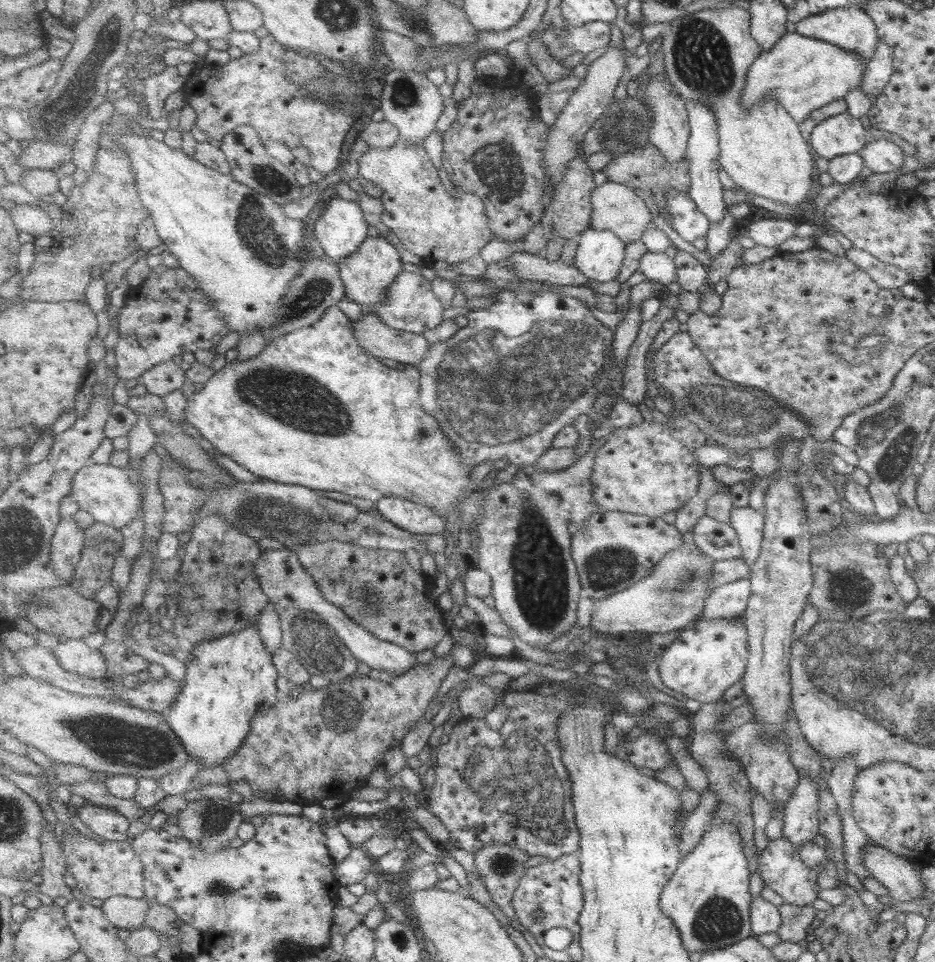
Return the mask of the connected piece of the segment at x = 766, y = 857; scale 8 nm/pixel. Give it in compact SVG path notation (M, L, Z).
M784 836L769 840L756 861L758 862L756 870L763 881L763 886L771 888L778 897L782 898L783 903L802 907L811 905L813 900L818 898L817 892L820 888L817 886L817 881L819 881L821 875L809 870L801 862L797 849Z

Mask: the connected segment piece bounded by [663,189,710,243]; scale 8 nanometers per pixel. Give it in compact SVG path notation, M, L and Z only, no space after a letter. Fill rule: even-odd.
M669 189L663 194L666 211L672 215L669 225L687 242L706 236L710 222L691 200L690 193Z

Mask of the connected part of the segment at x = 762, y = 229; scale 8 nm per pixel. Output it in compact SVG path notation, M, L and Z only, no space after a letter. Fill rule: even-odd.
M765 219L757 220L743 226L740 232L749 236L756 245L773 248L783 240L795 234L796 221L793 219Z

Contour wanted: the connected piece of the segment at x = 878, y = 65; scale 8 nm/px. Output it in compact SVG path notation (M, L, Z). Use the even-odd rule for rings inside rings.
M879 41L871 60L865 66L865 72L862 74L860 87L865 96L868 98L880 96L892 72L892 62L891 48Z

